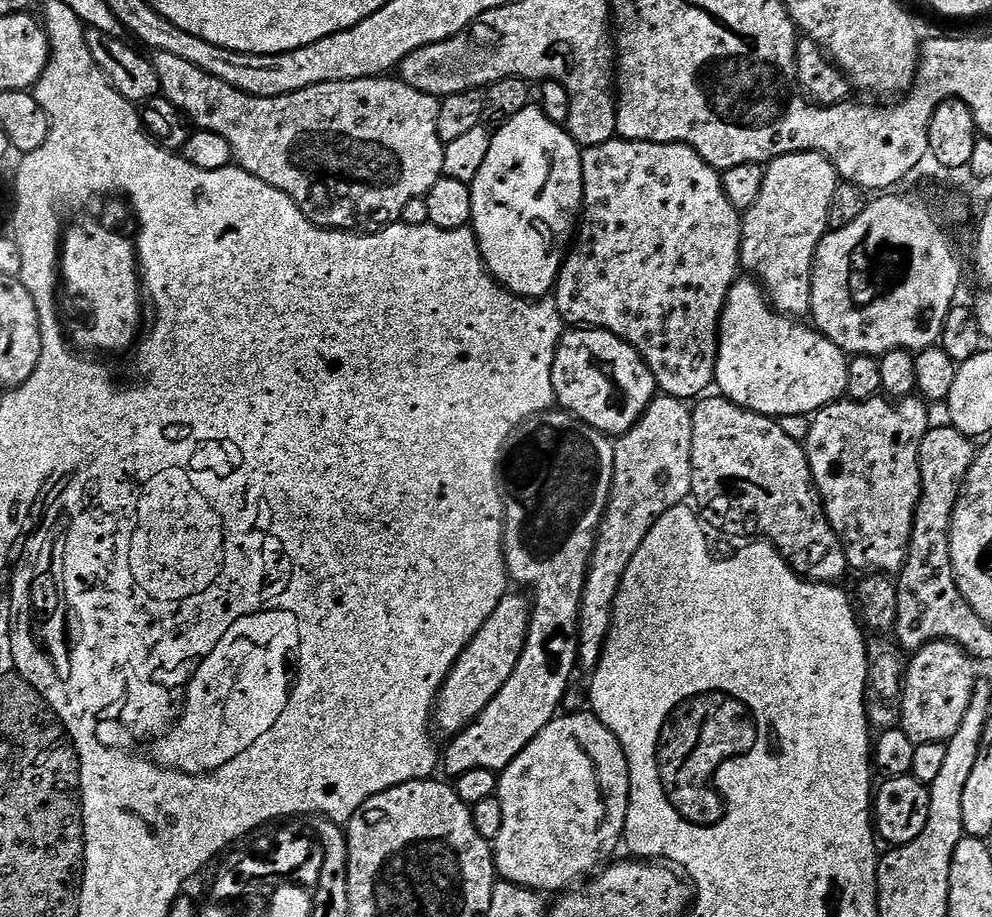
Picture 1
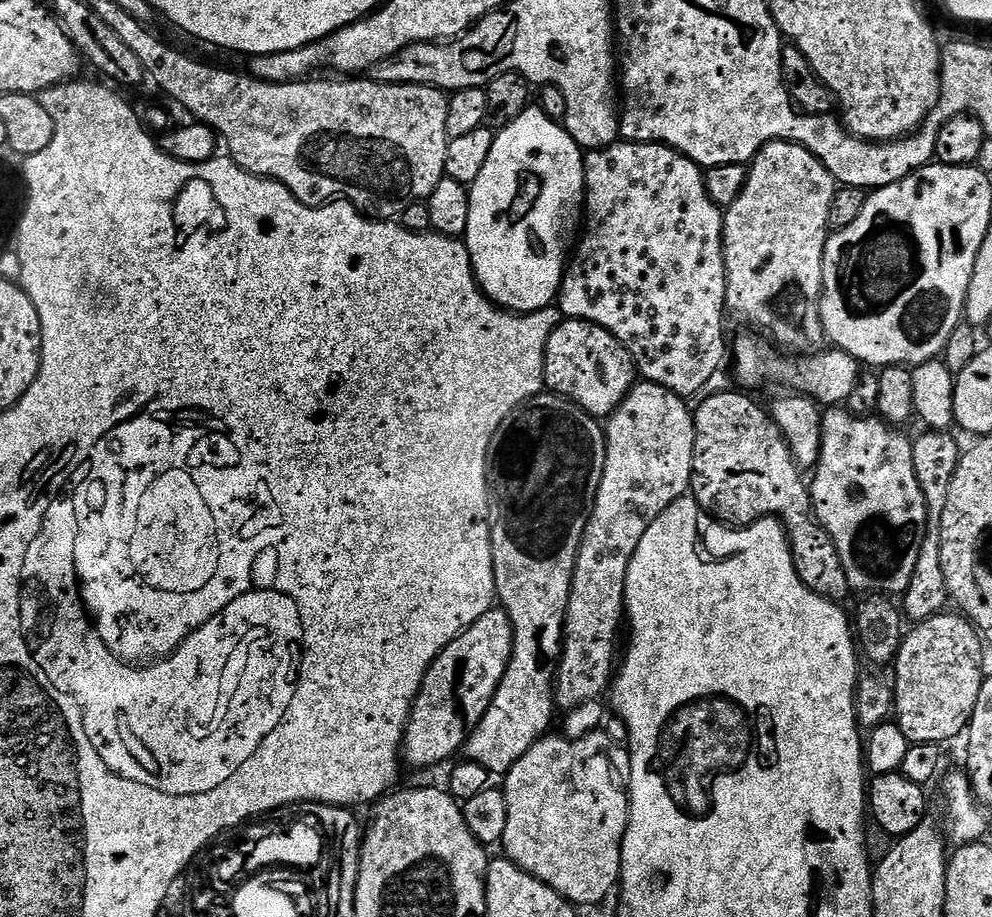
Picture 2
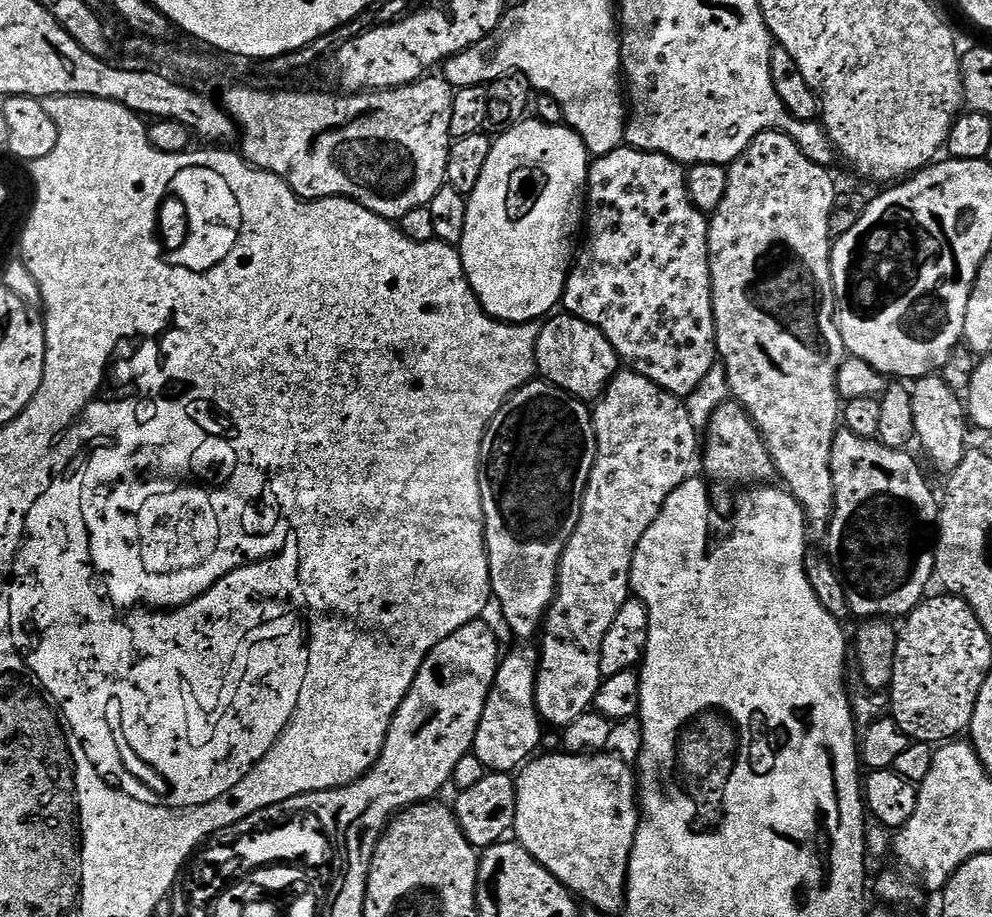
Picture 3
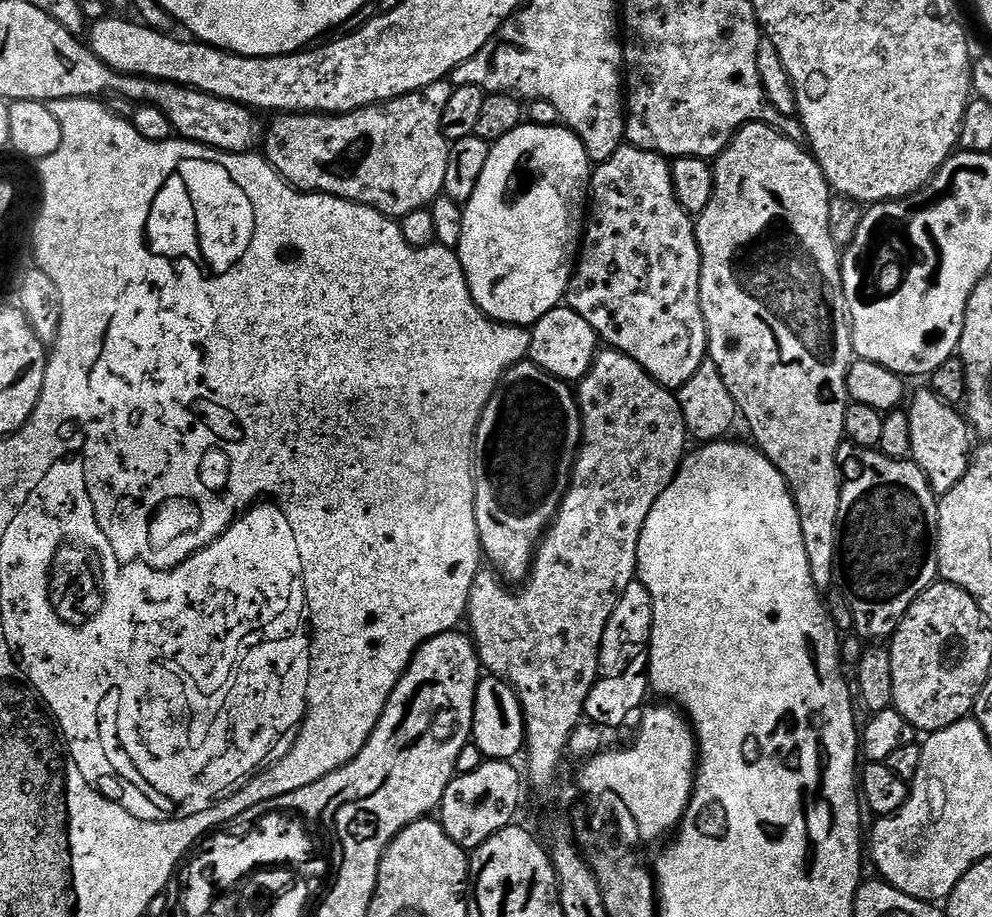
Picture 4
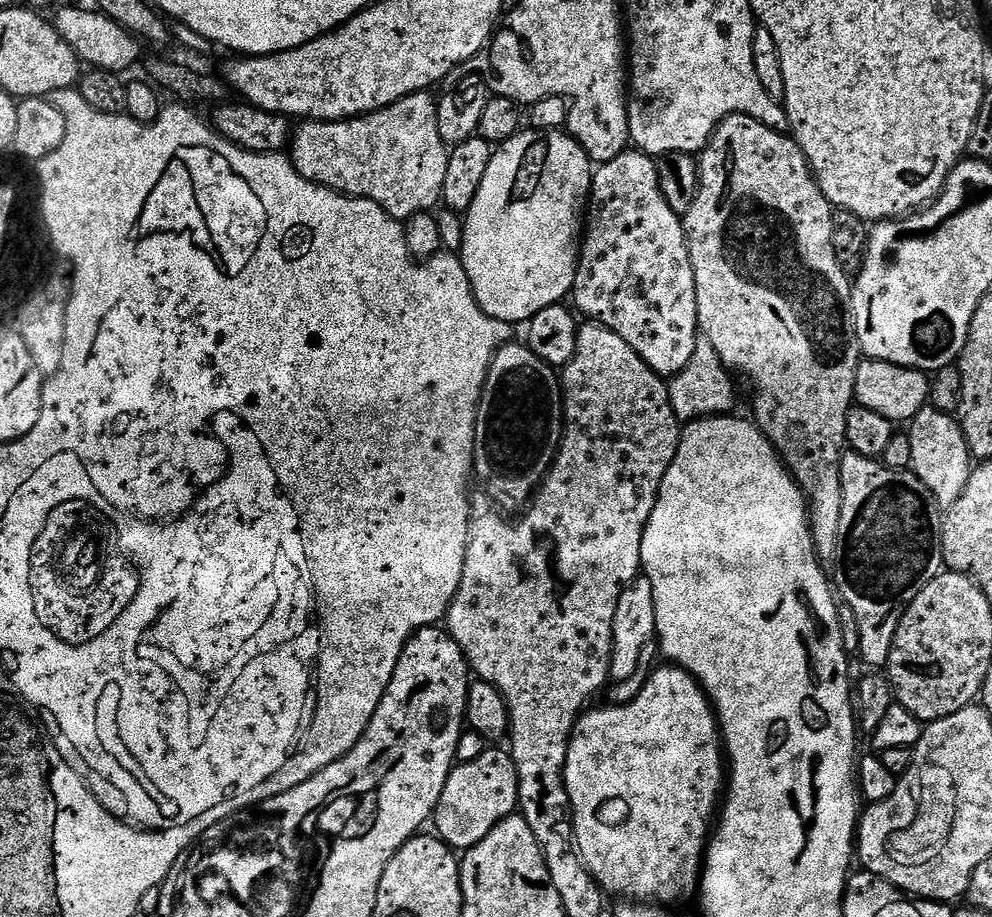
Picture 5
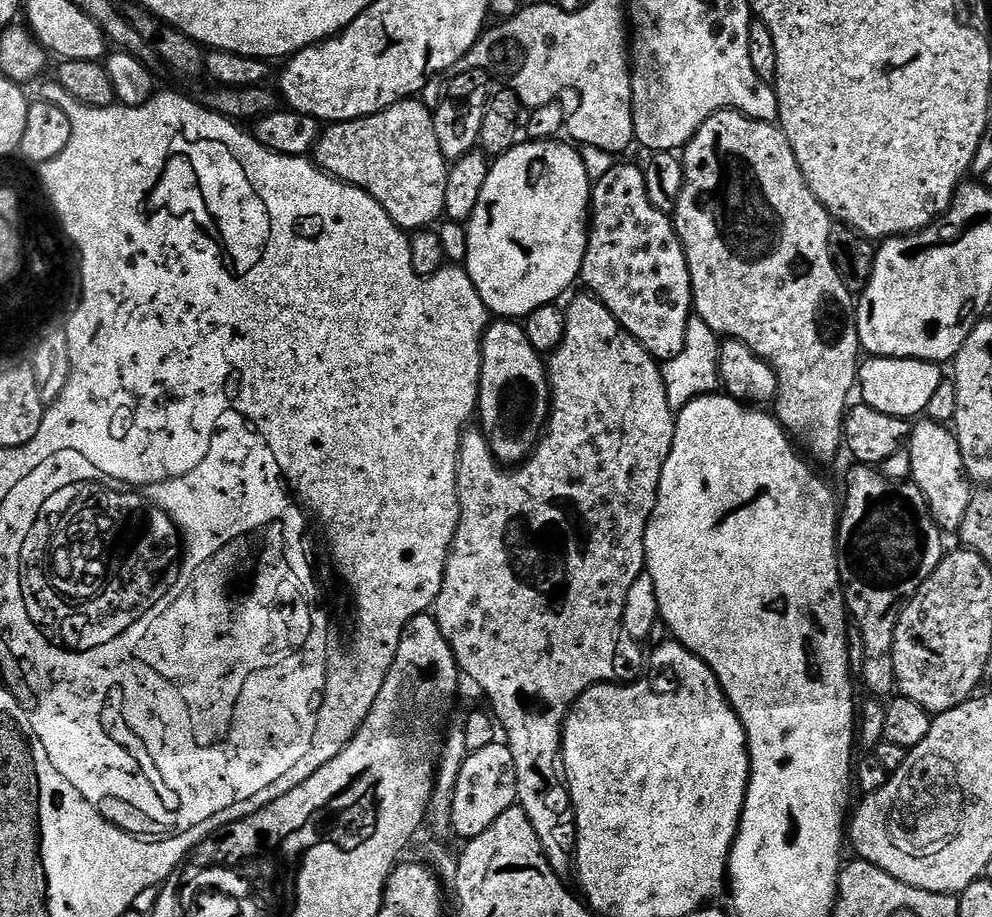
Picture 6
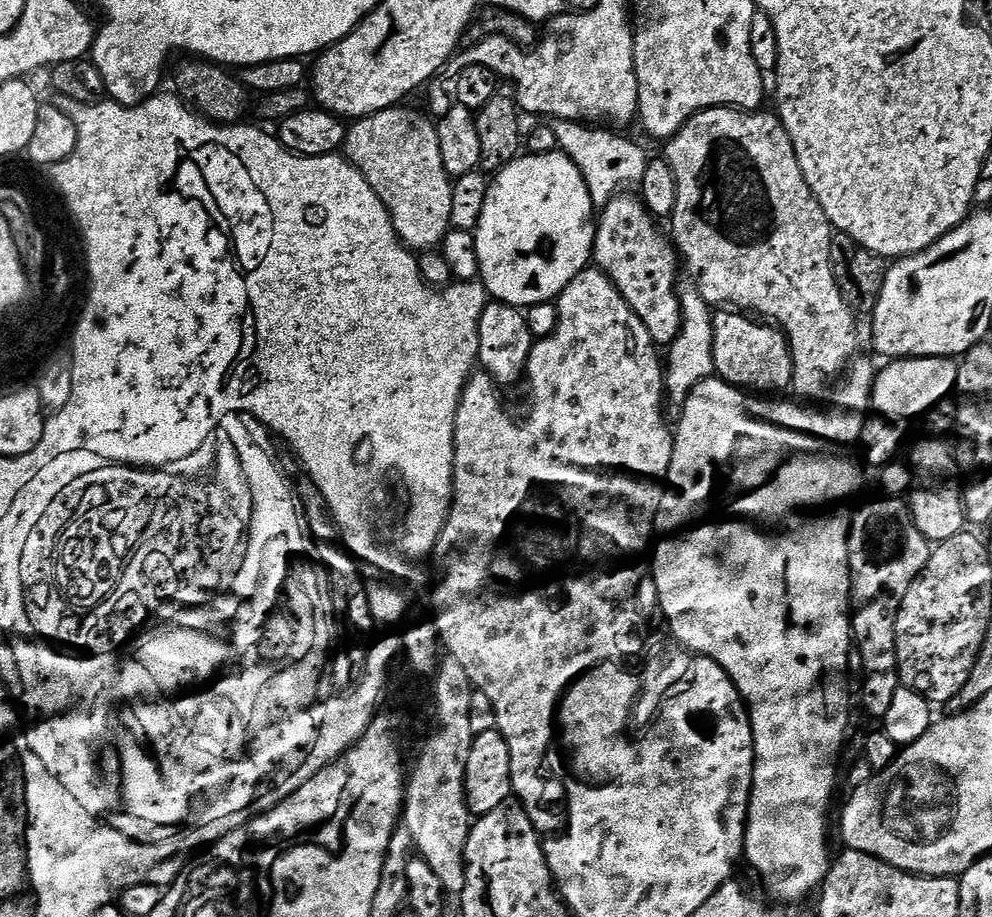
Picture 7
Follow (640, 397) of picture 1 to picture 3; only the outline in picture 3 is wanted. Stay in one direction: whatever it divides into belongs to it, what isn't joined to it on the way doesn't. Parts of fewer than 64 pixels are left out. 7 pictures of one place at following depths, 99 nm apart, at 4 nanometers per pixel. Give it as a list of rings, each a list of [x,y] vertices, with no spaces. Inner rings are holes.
[[[559,315],[543,321],[536,343],[536,371],[549,384],[570,393],[574,399],[595,402],[616,377],[622,361],[602,330],[577,316]]]

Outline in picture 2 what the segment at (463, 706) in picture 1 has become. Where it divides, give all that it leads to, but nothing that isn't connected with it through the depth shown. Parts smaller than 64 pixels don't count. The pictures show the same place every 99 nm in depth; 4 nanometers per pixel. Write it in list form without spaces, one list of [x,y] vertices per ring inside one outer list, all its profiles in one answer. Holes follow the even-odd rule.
[[[494,606],[434,658],[420,692],[412,702],[412,717],[404,731],[402,756],[416,768],[432,768],[459,753],[492,704],[512,657],[514,630],[508,613]]]

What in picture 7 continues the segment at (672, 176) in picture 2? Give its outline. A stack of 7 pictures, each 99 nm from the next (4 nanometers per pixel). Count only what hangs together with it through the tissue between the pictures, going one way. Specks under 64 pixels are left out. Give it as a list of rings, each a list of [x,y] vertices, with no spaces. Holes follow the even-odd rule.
[[[628,194],[613,196],[599,209],[592,260],[595,267],[611,278],[630,310],[642,318],[642,326],[650,330],[653,344],[667,346],[680,332],[678,281],[682,276],[682,261],[675,243],[660,233],[657,217],[644,207],[639,195],[624,195]]]

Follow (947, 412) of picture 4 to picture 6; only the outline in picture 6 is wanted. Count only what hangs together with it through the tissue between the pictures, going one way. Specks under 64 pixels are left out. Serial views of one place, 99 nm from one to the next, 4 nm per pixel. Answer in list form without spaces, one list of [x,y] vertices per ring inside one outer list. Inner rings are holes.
[[[927,418],[917,419],[912,424],[912,435],[908,437],[906,451],[910,454],[911,483],[922,490],[934,522],[945,534],[959,533],[962,518],[966,518],[966,510],[972,501],[974,488],[968,471],[964,468],[962,450],[956,441],[955,431],[946,424]]]

